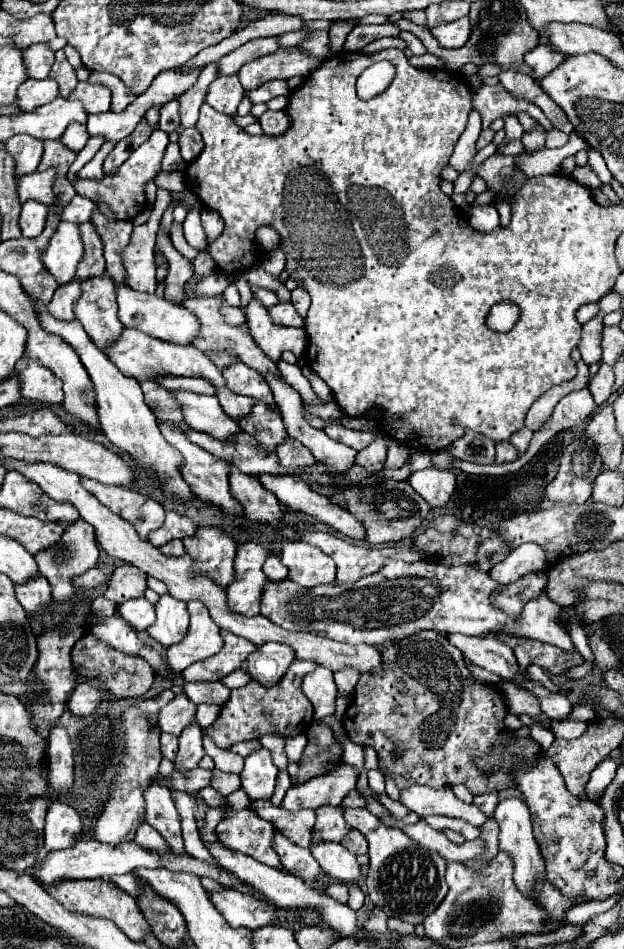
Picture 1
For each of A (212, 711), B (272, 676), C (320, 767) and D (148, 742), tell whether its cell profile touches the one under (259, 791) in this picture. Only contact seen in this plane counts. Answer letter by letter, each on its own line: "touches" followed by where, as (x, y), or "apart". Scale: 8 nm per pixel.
A: apart
B: apart
C: apart
D: apart

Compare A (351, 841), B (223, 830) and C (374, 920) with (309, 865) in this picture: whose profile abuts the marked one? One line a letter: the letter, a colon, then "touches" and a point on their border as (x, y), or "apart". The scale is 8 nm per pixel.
A: apart
B: touches (275, 850)
C: apart

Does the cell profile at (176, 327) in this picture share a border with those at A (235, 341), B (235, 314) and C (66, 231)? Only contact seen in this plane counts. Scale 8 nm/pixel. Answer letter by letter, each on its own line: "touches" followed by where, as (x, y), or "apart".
A: touches (196, 318)
B: apart
C: apart

